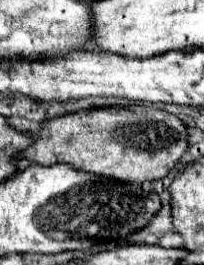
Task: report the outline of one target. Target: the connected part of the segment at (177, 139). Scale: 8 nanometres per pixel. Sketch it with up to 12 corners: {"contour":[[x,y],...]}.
{"contour":[[152,105],[46,121],[26,159],[124,183],[166,177],[188,127]]}

